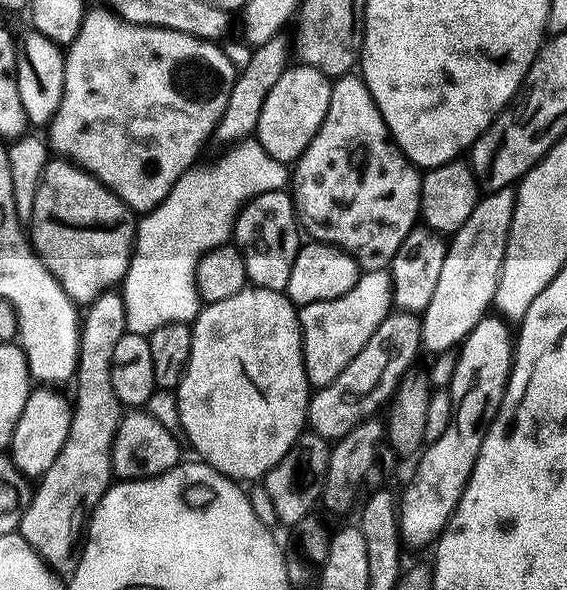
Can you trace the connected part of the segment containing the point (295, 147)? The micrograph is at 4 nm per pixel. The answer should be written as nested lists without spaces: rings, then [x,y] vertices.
[[[291,65],[284,71],[281,81],[269,89],[269,97],[265,97],[265,105],[261,105],[261,117],[254,134],[273,159],[294,164],[311,144],[313,137],[317,137],[325,121],[325,113],[329,113],[331,84],[332,80],[317,69]]]

